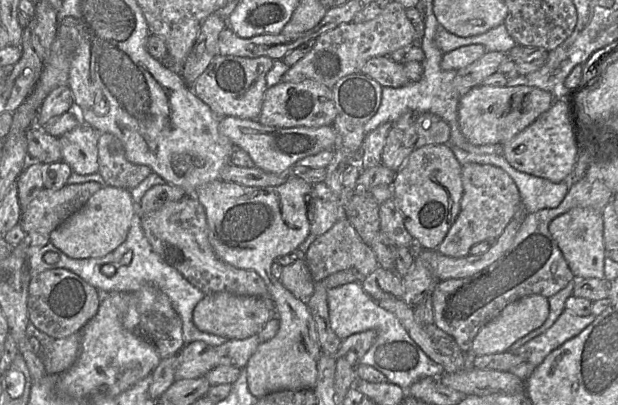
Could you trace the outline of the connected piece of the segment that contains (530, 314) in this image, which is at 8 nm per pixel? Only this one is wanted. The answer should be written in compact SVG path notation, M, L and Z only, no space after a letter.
M540 294L524 296L508 304L492 321L480 329L475 336L471 351L472 356L502 353L531 331L539 328L549 315L549 299Z

